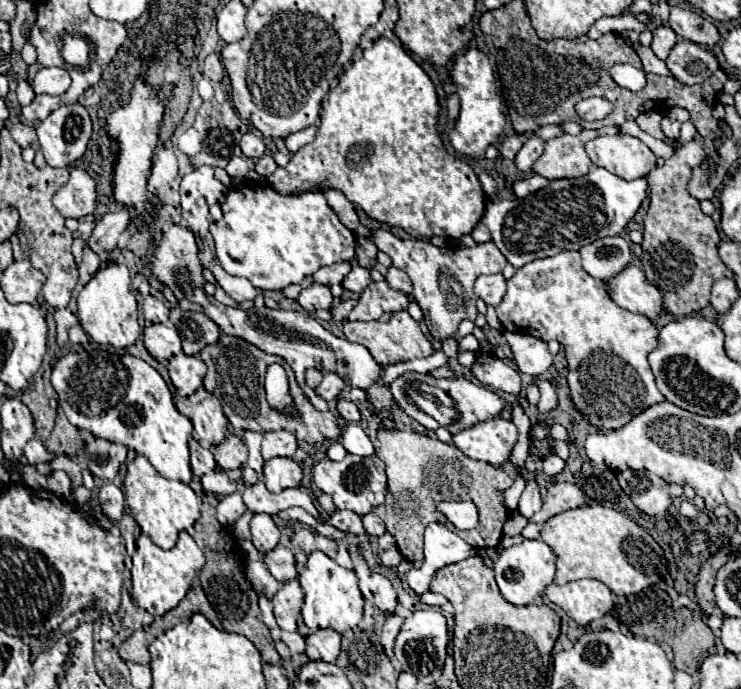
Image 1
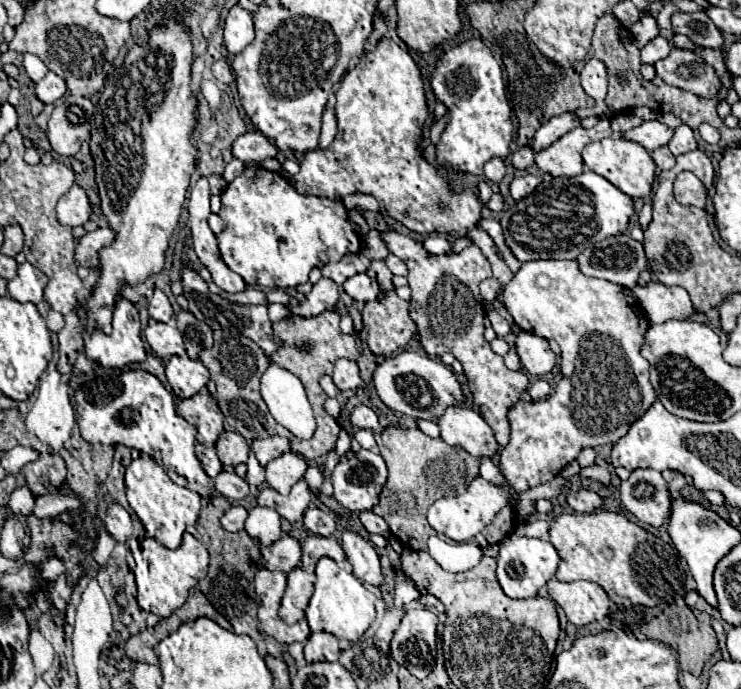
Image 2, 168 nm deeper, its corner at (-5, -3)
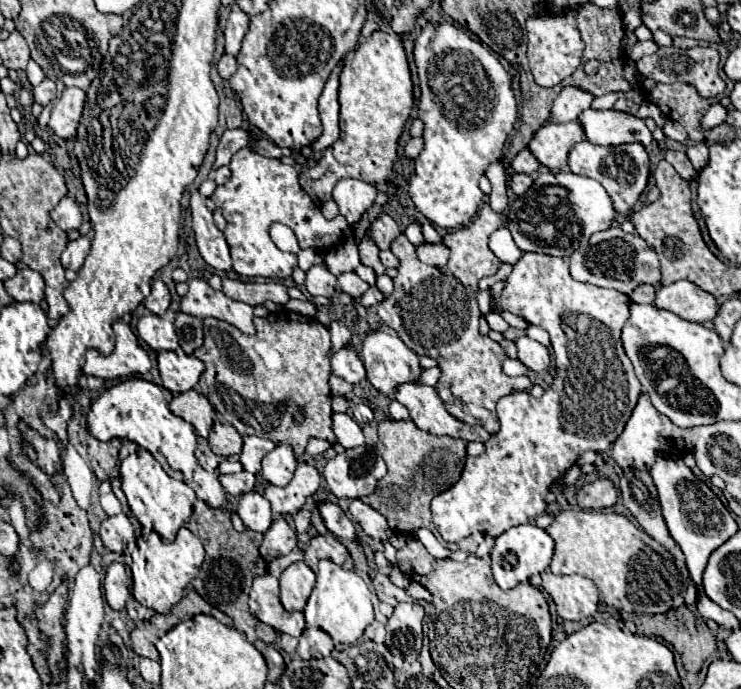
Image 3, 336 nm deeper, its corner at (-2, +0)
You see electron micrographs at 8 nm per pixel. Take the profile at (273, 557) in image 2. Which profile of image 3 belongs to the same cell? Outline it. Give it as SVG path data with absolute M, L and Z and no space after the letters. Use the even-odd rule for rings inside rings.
M279 517L279 519L273 521L269 531L265 533L265 539L263 539L261 547L259 547L259 553L269 563L269 561L273 561L277 557L289 555L295 547L297 547L295 531L287 525L287 521L283 517Z

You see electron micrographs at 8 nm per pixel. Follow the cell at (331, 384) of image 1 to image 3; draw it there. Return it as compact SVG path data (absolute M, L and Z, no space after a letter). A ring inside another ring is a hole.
M343 347L331 357L331 375L337 375L347 383L355 385L365 377L365 367L355 351Z

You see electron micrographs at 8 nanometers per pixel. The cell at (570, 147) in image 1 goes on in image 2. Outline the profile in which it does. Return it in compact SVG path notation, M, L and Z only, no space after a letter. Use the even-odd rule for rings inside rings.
M600 120L594 127L590 129L584 129L581 126L574 128L570 132L566 133L562 138L558 138L554 144L550 144L546 150L538 152L536 154L536 166L542 170L542 172L548 172L552 176L578 176L582 174L584 170L584 164L582 164L582 150L584 147L594 141L609 137L613 134L609 120Z

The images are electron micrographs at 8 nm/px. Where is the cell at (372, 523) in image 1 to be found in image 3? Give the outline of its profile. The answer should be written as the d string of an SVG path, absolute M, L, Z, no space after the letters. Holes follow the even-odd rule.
M353 499L353 501L351 501L349 513L351 513L351 517L361 525L361 529L363 529L369 537L373 537L373 539L387 541L387 539L393 535L393 531L389 529L385 517L383 517L379 511L375 511L375 509L371 509L369 505L365 505L361 499Z

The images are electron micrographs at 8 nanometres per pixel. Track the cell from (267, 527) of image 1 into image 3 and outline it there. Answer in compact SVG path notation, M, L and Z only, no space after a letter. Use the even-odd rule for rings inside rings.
M255 491L245 493L239 499L237 515L241 517L241 521L245 523L247 529L257 531L257 533L265 533L271 527L271 523L273 523L271 503L263 495L259 495Z

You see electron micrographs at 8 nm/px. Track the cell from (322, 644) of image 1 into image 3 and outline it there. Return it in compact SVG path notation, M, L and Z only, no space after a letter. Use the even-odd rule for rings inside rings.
M305 629L303 635L299 637L297 655L303 659L329 657L331 651L333 651L333 639L321 629Z

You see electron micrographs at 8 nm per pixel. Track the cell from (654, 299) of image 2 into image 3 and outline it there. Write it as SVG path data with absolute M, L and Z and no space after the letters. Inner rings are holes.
M675 281L669 287L659 287L653 305L695 323L711 321L717 315L717 301L689 281Z

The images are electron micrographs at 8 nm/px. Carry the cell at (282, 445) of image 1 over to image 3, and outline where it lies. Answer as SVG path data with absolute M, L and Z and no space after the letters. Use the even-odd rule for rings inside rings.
M243 437L243 451L241 451L241 465L249 473L261 471L261 459L275 449L275 443L261 437Z

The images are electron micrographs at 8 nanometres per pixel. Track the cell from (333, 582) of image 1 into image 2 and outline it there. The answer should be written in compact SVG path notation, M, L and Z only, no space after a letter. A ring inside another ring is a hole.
M322 558L316 566L314 594L306 608L306 620L312 632L330 632L338 640L358 642L358 638L368 630L376 616L374 596L364 588L364 584L348 570L340 568L334 560Z

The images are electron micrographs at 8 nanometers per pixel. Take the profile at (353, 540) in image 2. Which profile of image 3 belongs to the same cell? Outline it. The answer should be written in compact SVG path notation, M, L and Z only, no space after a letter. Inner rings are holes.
M319 503L319 511L321 511L321 517L327 525L327 529L339 537L339 539L347 539L347 541L357 541L357 533L355 533L355 525L349 521L349 517L341 511L339 505L335 503Z

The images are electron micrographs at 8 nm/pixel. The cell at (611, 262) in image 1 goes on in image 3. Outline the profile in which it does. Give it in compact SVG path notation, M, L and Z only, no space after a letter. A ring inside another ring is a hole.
M613 225L607 231L593 233L587 245L581 245L575 249L569 257L571 263L571 277L581 283L591 283L597 287L609 287L615 291L621 291L625 295L631 295L631 291L639 283L649 283L657 285L661 279L659 273L659 259L651 247L639 237L639 235L629 235L621 227Z

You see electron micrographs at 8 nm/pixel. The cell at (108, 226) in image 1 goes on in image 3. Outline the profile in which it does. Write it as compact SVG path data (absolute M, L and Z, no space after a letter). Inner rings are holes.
M79 237L75 241L69 241L65 251L61 253L63 267L79 271L83 267L83 261L85 261L85 255L89 253L89 249L91 249L91 241L87 237Z

